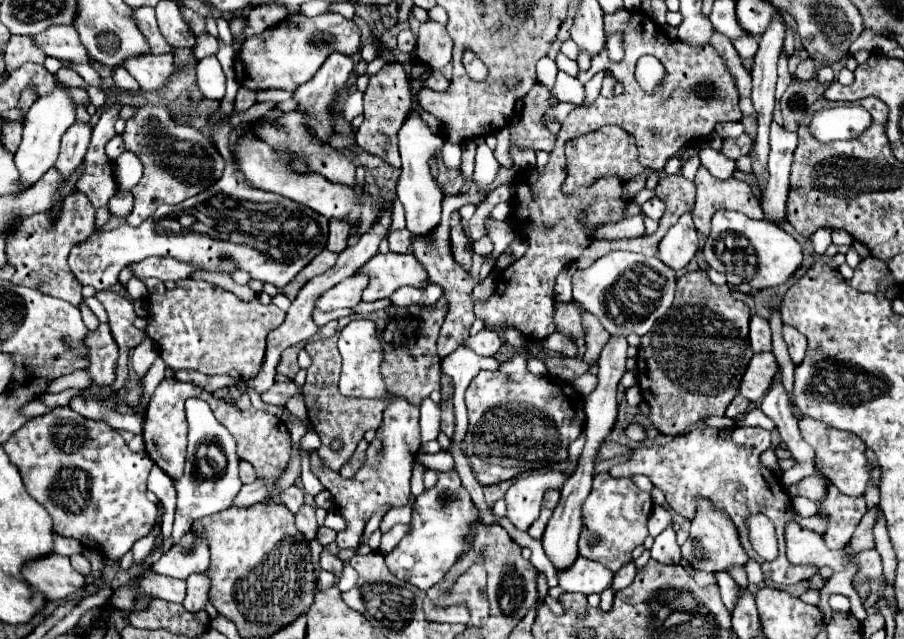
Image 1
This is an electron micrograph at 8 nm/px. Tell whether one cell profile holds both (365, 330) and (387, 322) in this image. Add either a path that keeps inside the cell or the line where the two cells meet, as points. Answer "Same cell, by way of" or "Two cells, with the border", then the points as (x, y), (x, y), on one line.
Two cells, with the border (372, 320), (376, 323), (377, 333), (383, 348), (383, 362), (380, 372), (382, 373), (388, 396)

